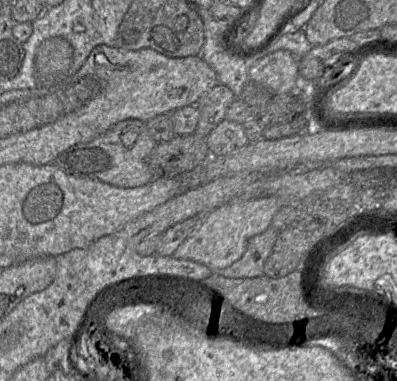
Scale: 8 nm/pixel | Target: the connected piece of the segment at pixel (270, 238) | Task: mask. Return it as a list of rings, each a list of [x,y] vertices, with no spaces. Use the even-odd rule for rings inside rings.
[[[270,226],[264,232],[251,237],[245,252],[230,266],[213,271],[227,278],[254,278],[264,275],[264,264],[270,255],[279,231]]]

